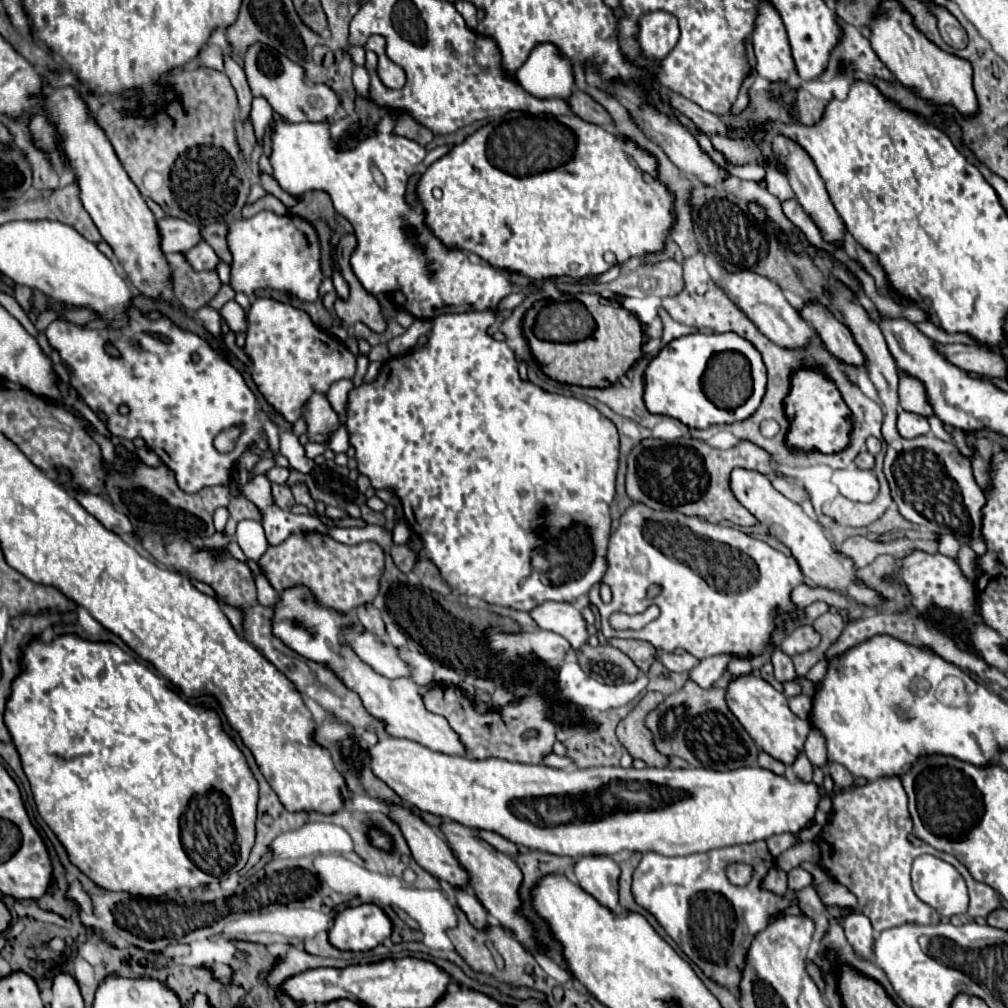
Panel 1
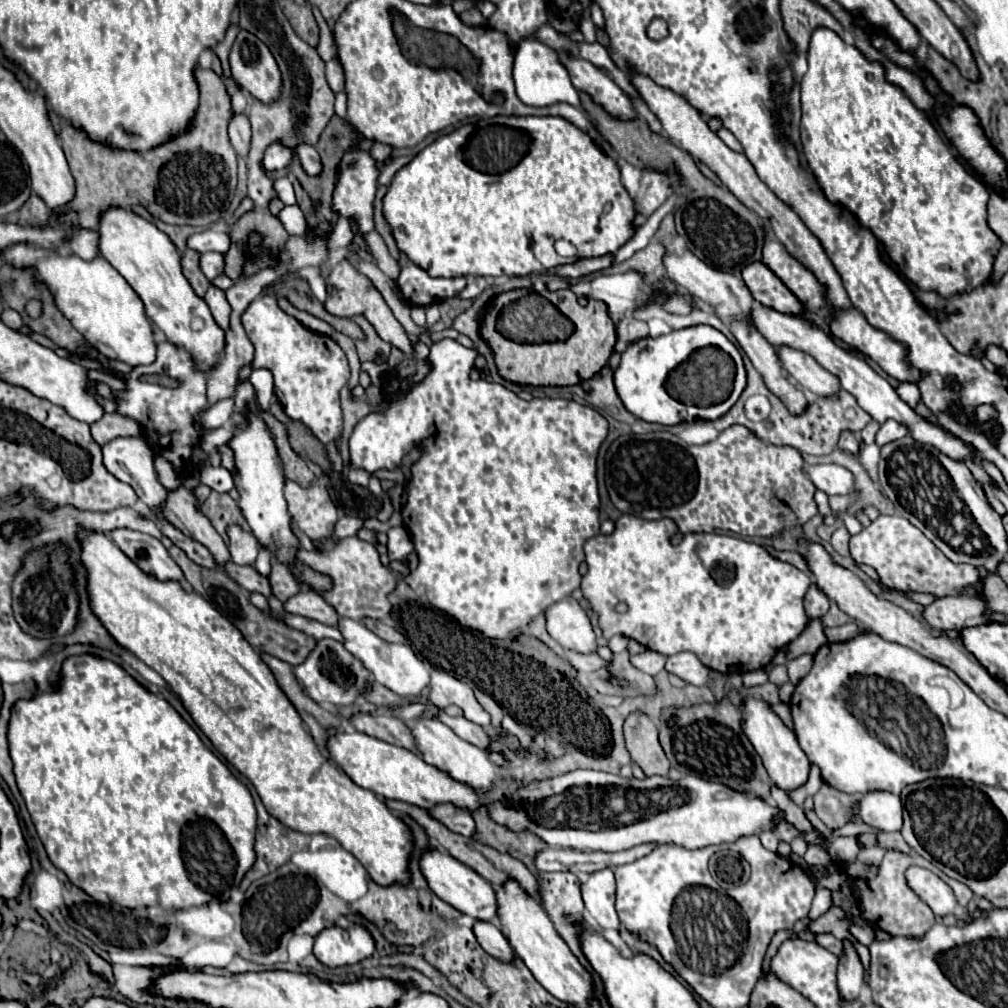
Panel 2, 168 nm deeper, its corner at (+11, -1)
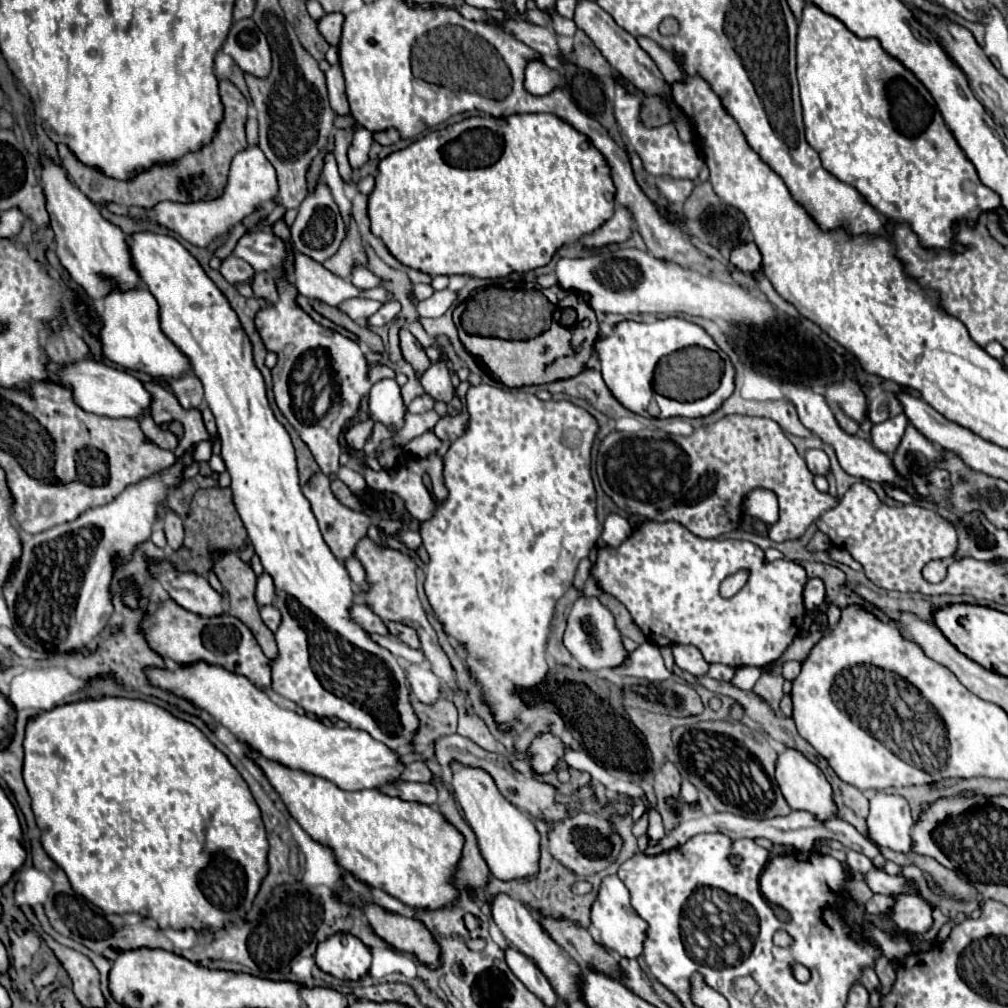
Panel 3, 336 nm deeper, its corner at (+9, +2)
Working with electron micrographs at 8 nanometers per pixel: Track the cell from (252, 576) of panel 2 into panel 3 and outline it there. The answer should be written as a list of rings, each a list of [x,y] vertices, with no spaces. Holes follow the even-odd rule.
[[[352,604],[350,606],[350,620],[356,622],[366,632],[376,632],[376,634],[388,636],[388,630],[384,628],[384,622],[364,604]]]

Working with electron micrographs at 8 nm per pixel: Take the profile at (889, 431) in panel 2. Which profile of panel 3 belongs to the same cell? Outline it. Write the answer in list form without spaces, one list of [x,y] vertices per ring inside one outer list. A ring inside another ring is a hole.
[[[904,414],[872,426],[872,432],[870,432],[872,444],[884,454],[892,454],[896,450],[896,446],[900,444],[900,438],[902,438],[906,426],[908,426],[908,420]]]

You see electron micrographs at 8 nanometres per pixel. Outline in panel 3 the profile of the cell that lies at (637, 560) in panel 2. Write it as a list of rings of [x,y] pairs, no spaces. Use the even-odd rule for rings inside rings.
[[[642,520],[640,526],[636,526],[632,530],[632,534],[628,536],[628,540],[624,540],[618,548],[610,548],[610,546],[598,546],[596,548],[598,552],[598,558],[596,562],[592,564],[590,568],[590,576],[598,582],[600,590],[606,592],[606,594],[612,594],[614,598],[618,598],[626,608],[628,612],[632,614],[632,620],[636,622],[636,626],[642,630],[642,634],[648,638],[648,642],[656,644],[656,646],[674,646],[674,644],[692,644],[696,646],[704,660],[708,664],[726,664],[730,668],[740,668],[740,666],[766,666],[774,660],[778,660],[782,656],[782,652],[790,646],[790,642],[798,636],[800,632],[800,626],[804,622],[804,614],[806,614],[806,608],[804,608],[804,600],[802,600],[802,590],[804,590],[804,584],[808,580],[806,576],[806,570],[798,564],[798,562],[792,562],[792,560],[774,560],[774,562],[766,562],[764,558],[764,550],[752,542],[746,542],[746,540],[720,540],[720,538],[712,538],[712,540],[706,540],[706,538],[698,538],[694,536],[692,532],[688,532],[682,524],[678,522],[652,522],[652,520]],[[740,570],[746,570],[748,572],[748,582],[746,586],[732,598],[722,598],[720,592],[718,592],[718,586],[724,578],[740,572]]]

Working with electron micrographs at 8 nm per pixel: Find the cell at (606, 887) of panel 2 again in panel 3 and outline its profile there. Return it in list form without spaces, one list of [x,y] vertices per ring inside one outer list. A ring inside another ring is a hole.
[[[614,874],[614,876],[606,876],[600,882],[596,900],[592,904],[592,928],[598,930],[598,938],[616,954],[626,956],[626,958],[636,958],[638,954],[642,954],[642,942],[644,942],[644,932],[646,932],[646,924],[640,920],[640,916],[636,916],[636,912],[632,912],[630,906],[630,896],[626,886],[622,884],[622,880]]]

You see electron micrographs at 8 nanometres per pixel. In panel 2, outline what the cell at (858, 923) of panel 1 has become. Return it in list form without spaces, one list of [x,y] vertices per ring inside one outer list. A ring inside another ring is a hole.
[[[844,941],[844,955],[838,965],[838,991],[844,1001],[858,999],[858,993],[864,985],[864,967],[850,941]]]

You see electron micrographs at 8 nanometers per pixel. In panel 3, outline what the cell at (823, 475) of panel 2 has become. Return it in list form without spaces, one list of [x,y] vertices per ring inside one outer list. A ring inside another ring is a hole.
[[[812,448],[812,450],[808,450],[806,452],[806,456],[804,456],[804,460],[806,460],[806,464],[808,464],[808,470],[814,474],[814,476],[826,476],[828,472],[830,472],[830,460],[828,460],[828,456],[822,452],[822,450],[816,450],[816,448]]]

